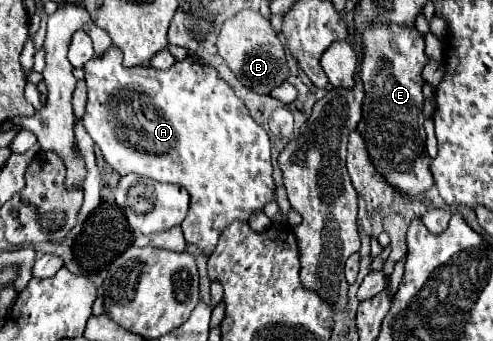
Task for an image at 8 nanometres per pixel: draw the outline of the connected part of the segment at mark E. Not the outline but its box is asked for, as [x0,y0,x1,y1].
[357,25,433,199]

